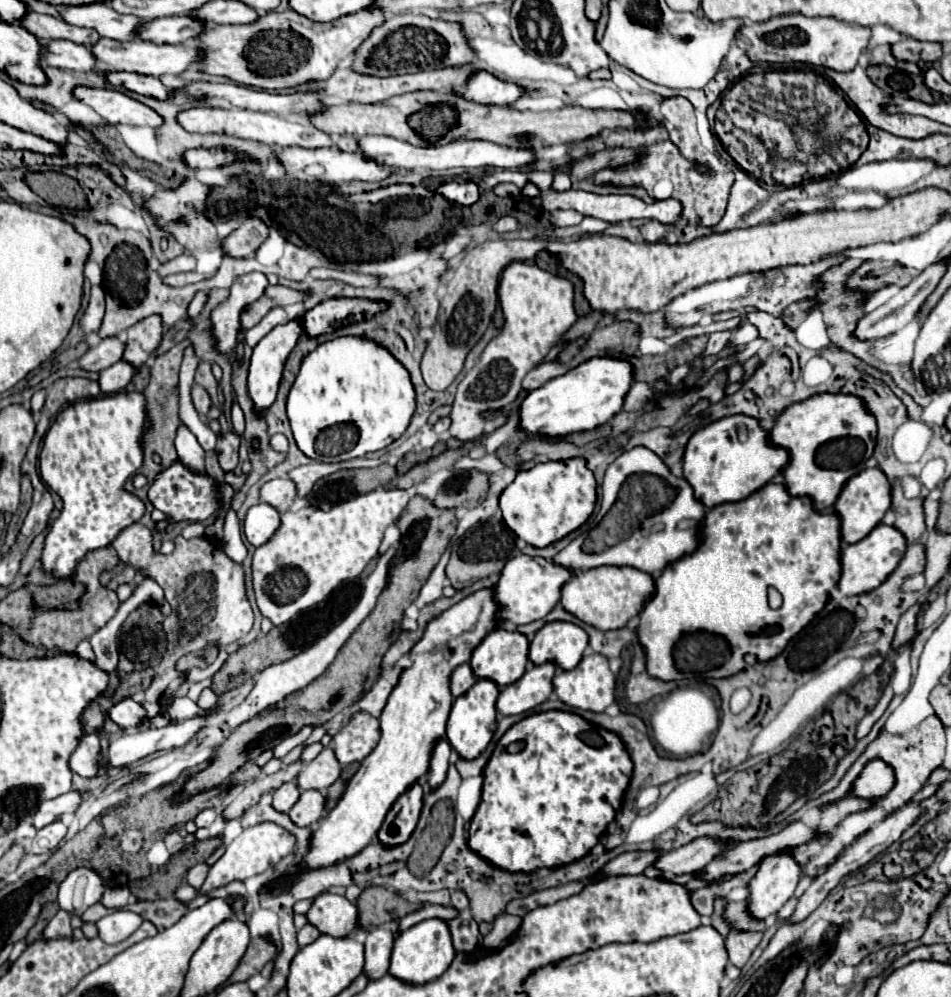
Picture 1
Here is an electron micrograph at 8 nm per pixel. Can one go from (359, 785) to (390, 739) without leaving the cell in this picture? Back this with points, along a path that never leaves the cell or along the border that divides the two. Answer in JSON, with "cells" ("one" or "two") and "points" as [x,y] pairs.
{"cells":"one","points":[[386,764]]}

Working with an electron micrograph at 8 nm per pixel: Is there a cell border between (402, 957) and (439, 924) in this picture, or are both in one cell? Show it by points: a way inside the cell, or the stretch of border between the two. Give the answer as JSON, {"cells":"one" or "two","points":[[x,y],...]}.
{"cells":"one","points":[[397,953]]}

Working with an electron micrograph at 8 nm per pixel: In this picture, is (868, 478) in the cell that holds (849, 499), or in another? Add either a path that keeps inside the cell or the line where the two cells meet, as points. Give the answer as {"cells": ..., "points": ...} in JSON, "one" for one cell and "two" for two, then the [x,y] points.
{"cells":"one","points":[[853,485]]}

